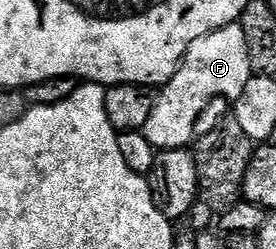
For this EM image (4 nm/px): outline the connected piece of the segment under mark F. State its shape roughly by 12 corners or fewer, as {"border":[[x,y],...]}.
{"border":[[241,22],[192,41],[142,135],[189,148],[213,99],[252,78]]}

